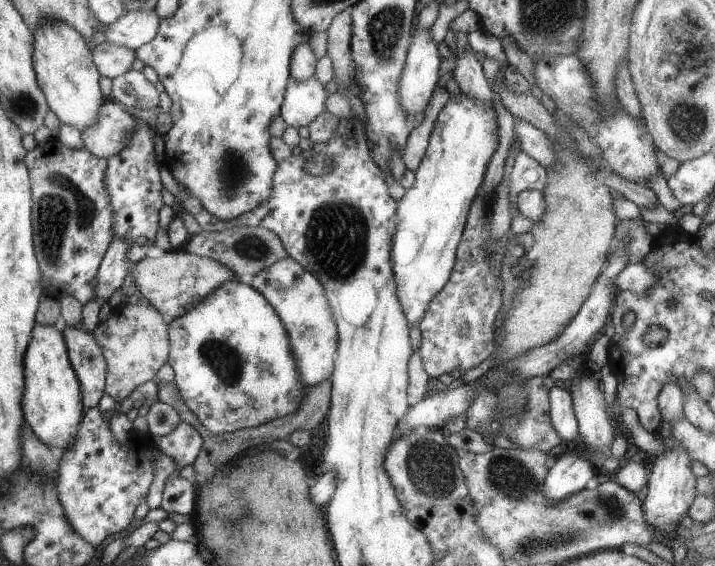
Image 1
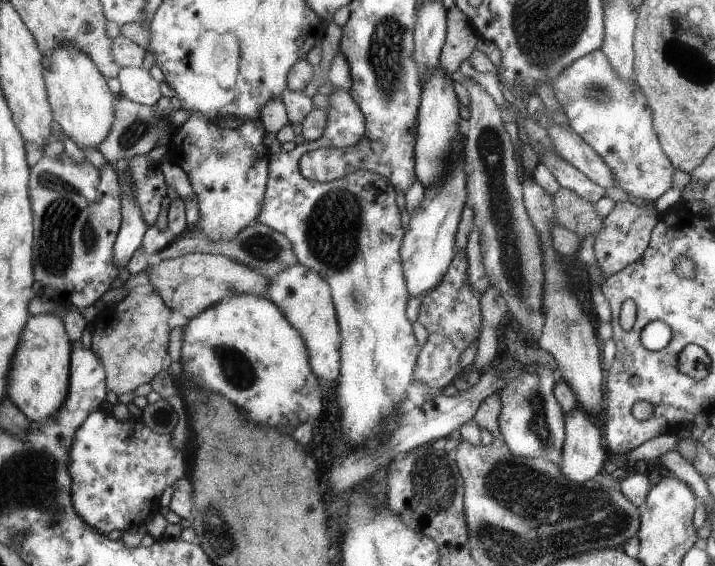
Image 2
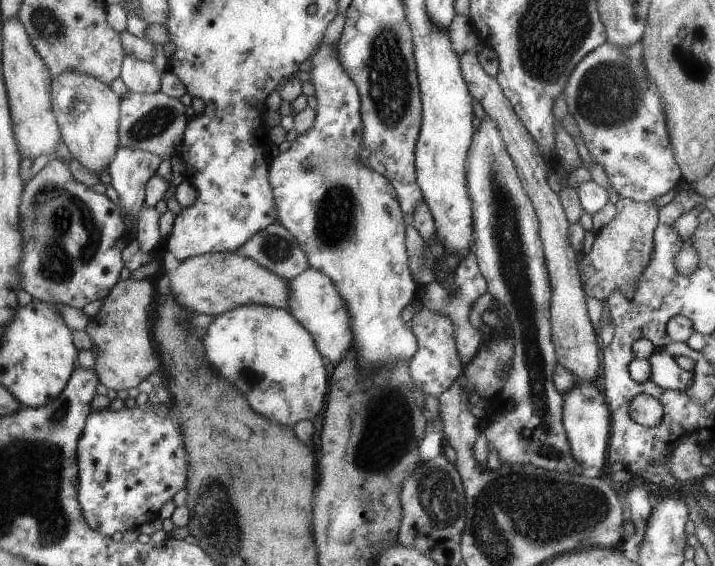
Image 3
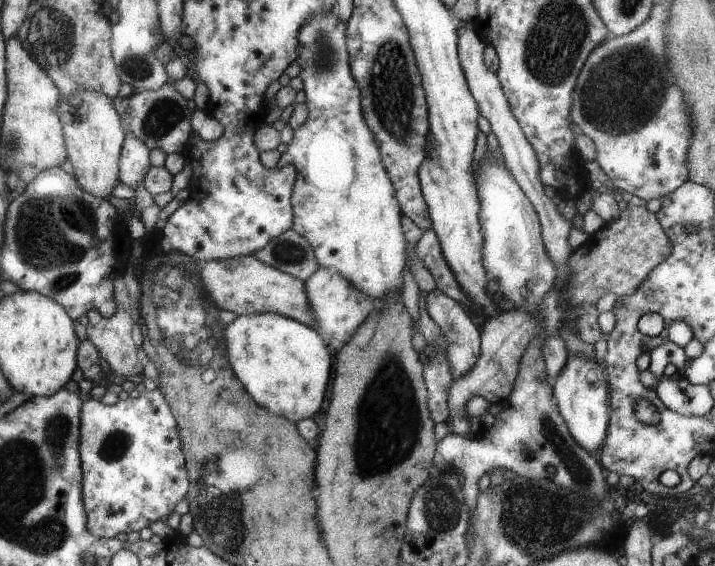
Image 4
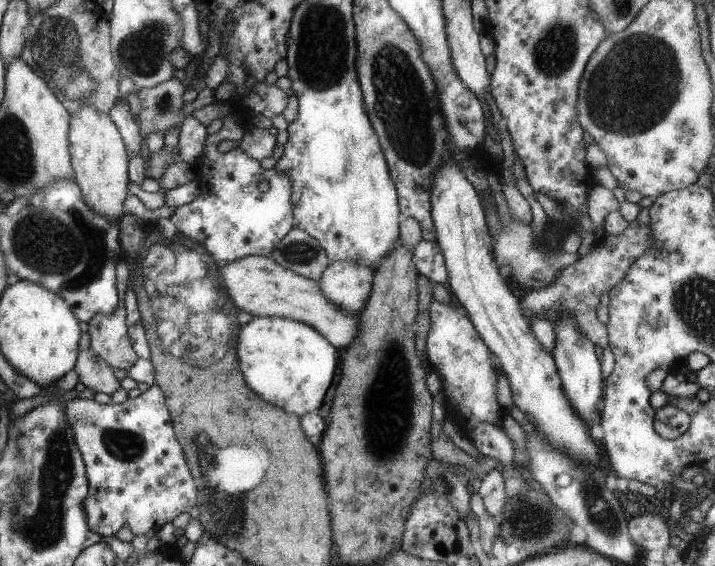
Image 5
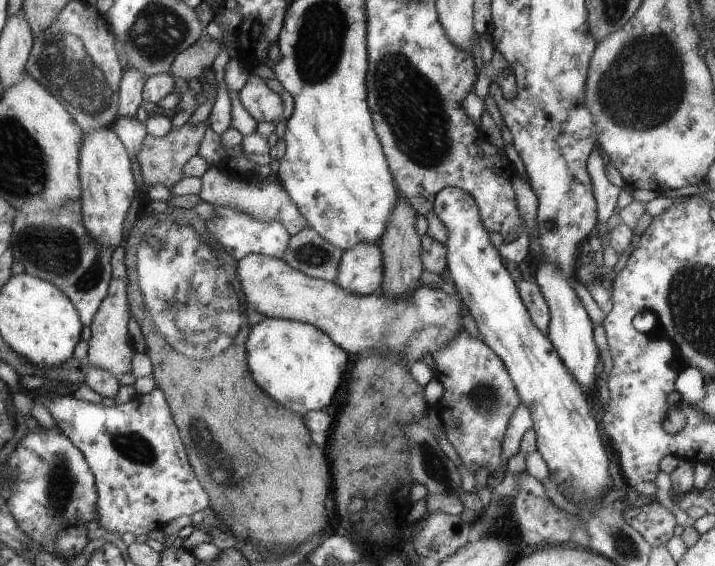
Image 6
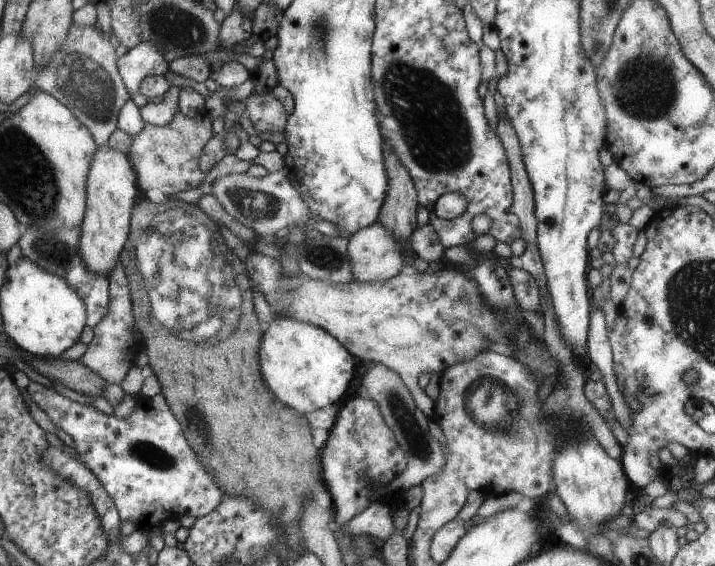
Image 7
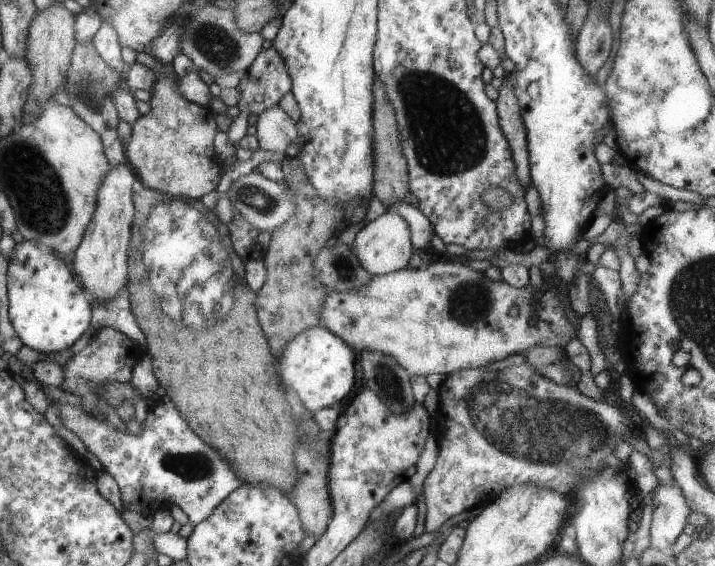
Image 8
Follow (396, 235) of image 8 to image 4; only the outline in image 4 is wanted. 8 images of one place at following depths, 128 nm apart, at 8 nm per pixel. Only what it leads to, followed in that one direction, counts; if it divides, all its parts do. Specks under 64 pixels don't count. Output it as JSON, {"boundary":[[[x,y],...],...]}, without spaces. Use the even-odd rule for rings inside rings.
{"boundary":[[[319,267],[307,280],[303,281],[307,304],[315,322],[315,330],[325,342],[331,354],[335,354],[353,334],[353,330],[365,320],[365,316],[371,314],[375,307],[371,298],[365,298],[359,290],[355,290],[345,278],[341,278],[337,272],[329,268]]]}

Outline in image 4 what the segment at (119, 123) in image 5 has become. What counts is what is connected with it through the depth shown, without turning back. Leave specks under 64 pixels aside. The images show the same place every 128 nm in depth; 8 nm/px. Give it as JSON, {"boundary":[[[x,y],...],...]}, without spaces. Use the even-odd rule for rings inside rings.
{"boundary":[[[124,132],[122,147],[119,153],[119,170],[117,180],[131,190],[142,182],[145,173],[149,170],[149,149],[139,138]]]}

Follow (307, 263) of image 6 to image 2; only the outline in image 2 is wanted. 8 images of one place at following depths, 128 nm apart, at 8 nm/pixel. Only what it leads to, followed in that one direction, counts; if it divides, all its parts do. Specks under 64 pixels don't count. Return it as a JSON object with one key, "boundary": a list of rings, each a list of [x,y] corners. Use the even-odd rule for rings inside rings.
{"boundary":[[[251,223],[249,226],[245,226],[243,230],[239,230],[231,240],[229,238],[219,238],[219,240],[211,240],[211,238],[205,238],[205,236],[185,236],[177,237],[175,240],[167,243],[162,249],[155,254],[147,255],[147,269],[143,272],[137,272],[133,276],[129,276],[127,284],[149,284],[149,278],[147,278],[147,270],[155,264],[159,264],[160,260],[167,260],[168,258],[175,258],[187,253],[207,253],[207,254],[219,254],[221,256],[227,256],[255,272],[259,272],[261,276],[265,278],[271,278],[273,274],[277,272],[283,272],[289,266],[295,266],[297,260],[295,254],[291,248],[291,242],[279,234],[279,232],[263,226],[263,224]]]}

